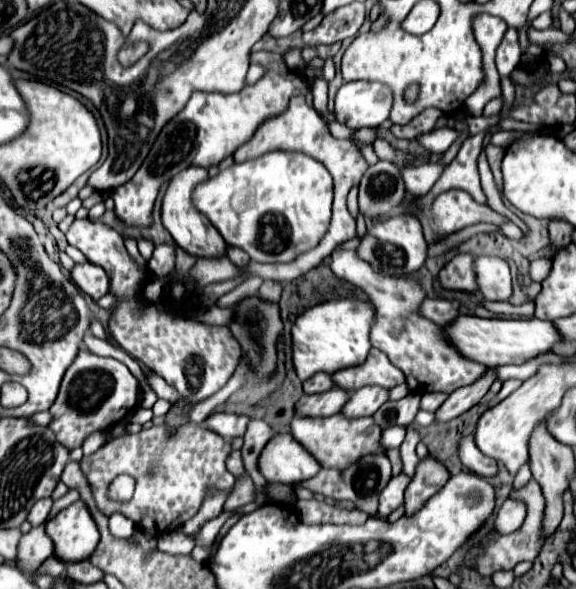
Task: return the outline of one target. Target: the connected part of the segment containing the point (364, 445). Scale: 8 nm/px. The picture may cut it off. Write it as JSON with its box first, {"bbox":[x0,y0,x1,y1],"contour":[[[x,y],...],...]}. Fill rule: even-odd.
{"bbox":[291,413,385,471],"contour":[[[341,413],[325,419],[309,419],[309,417],[293,417],[291,421],[293,437],[319,461],[323,469],[345,471],[353,463],[357,463],[365,455],[385,453],[381,445],[381,429],[375,425],[371,417],[347,419]]]}

